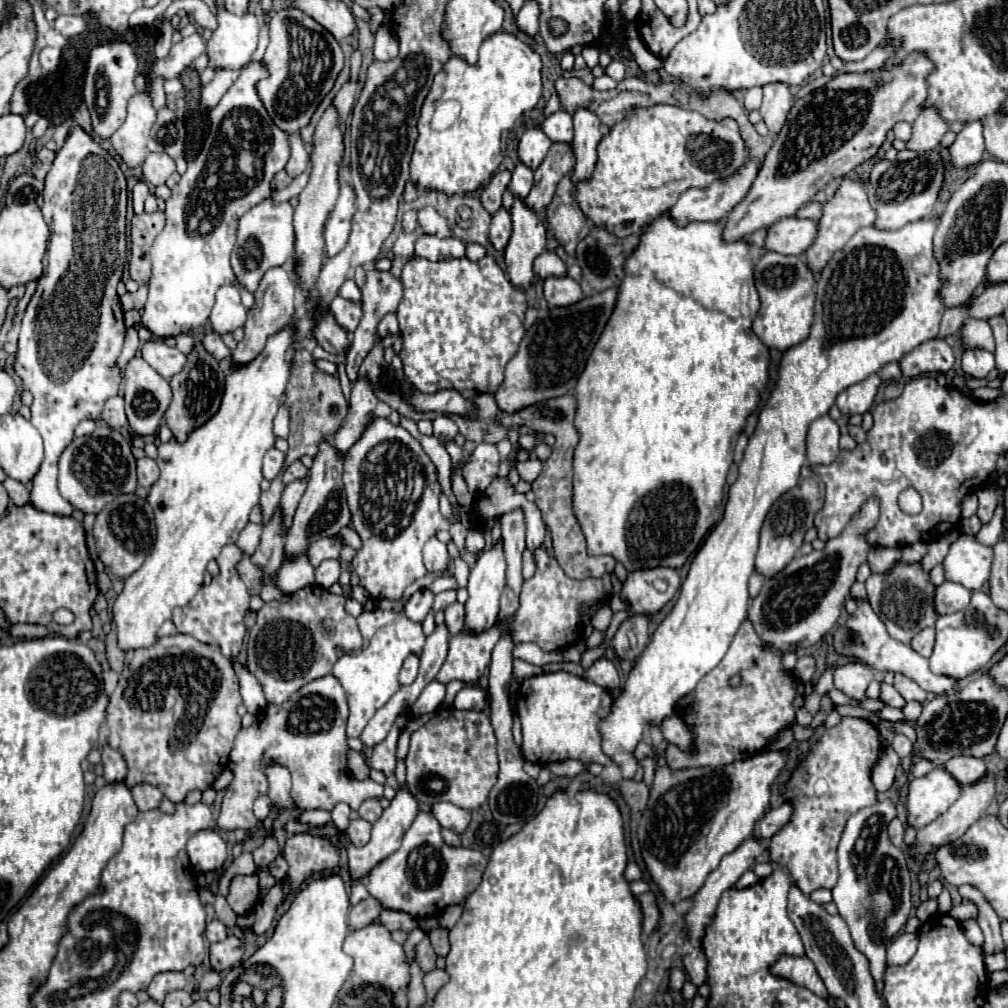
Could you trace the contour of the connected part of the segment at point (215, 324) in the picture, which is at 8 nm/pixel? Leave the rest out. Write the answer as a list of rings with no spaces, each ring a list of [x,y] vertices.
[[[224,285],[216,293],[216,303],[210,315],[210,325],[218,335],[232,333],[246,321],[246,307],[240,303],[236,285]]]

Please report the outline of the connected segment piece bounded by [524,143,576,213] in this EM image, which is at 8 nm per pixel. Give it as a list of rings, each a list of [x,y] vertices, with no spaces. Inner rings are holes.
[[[554,143],[542,165],[534,171],[534,187],[530,195],[524,199],[526,205],[536,213],[542,213],[552,201],[558,181],[574,169],[574,163],[576,159],[570,145]]]

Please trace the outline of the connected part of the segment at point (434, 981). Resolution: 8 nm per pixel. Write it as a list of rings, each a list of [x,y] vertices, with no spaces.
[[[432,969],[430,973],[424,975],[424,987],[426,987],[426,995],[428,999],[434,999],[434,995],[438,993],[438,989],[448,981],[446,971],[444,969]]]

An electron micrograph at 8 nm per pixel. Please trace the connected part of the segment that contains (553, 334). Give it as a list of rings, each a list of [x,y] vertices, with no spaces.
[[[610,287],[602,293],[584,297],[574,305],[556,307],[548,313],[546,319],[538,319],[526,331],[518,353],[506,365],[504,383],[494,393],[498,407],[504,413],[514,413],[514,409],[524,409],[526,405],[534,405],[538,401],[560,397],[572,391],[594,343],[598,341],[616,307],[616,299],[618,287]]]

